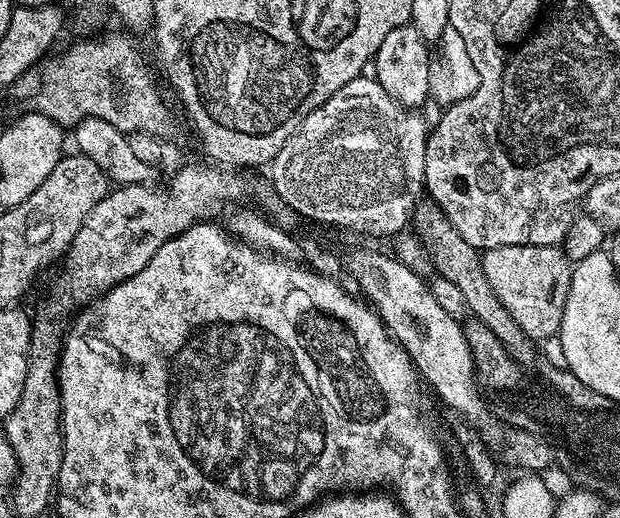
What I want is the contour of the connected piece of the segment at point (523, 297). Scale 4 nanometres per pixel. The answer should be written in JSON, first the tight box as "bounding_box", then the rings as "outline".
{"bounding_box":[480,245,573,341],"outline":[[[508,245],[502,249],[490,249],[481,254],[480,268],[494,291],[494,297],[498,297],[510,317],[518,321],[522,333],[534,341],[559,336],[562,315],[568,307],[566,299],[573,269],[573,264],[559,246]]]}

